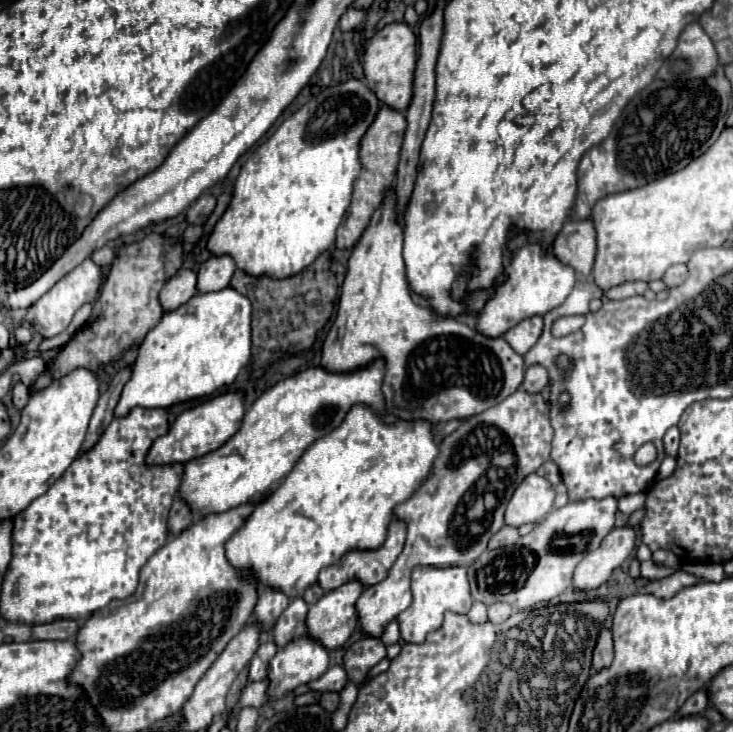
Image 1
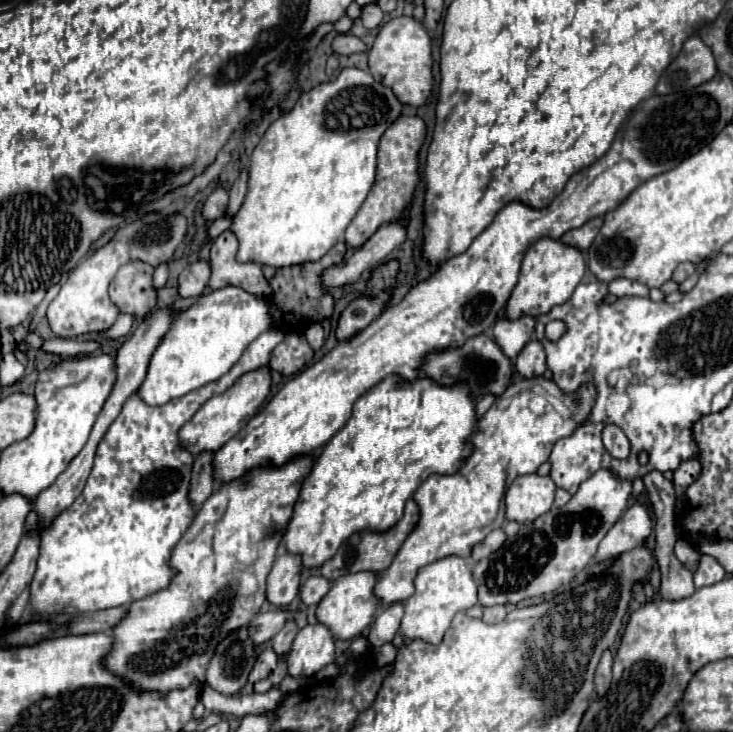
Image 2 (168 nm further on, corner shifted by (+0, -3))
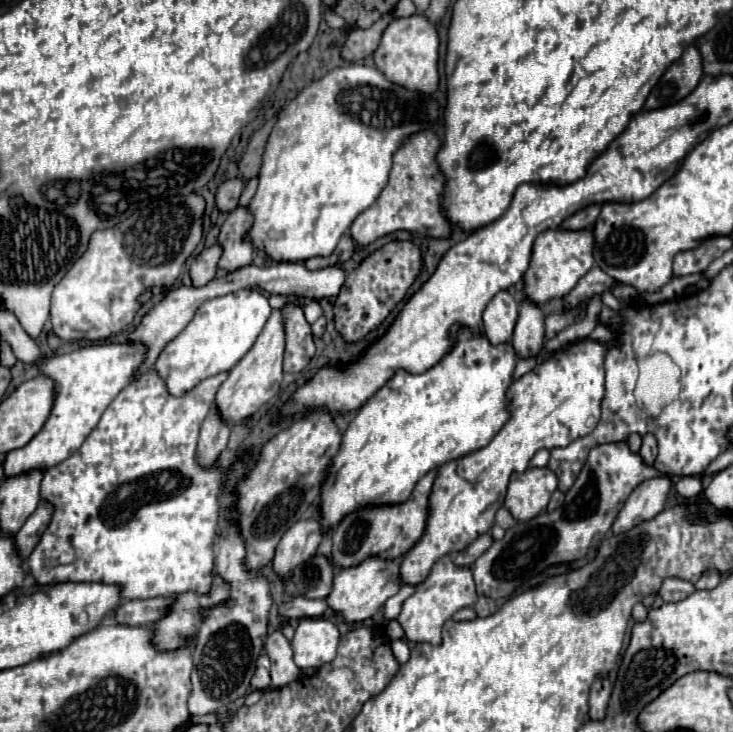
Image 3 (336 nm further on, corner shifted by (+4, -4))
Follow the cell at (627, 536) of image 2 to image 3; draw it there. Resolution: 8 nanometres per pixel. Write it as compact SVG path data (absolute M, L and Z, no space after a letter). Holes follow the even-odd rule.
M671 476L643 480L631 492L629 500L621 508L621 512L613 524L613 534L625 532L625 528L633 528L633 524L639 524L641 520L651 520L653 516L657 516L657 512L661 512L665 506L671 486L673 486Z

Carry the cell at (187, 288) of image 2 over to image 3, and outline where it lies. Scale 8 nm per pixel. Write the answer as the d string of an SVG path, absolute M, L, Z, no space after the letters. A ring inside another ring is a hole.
M213 244L211 248L205 248L191 264L189 274L195 286L205 286L209 280L215 278L217 274L217 262L223 254L223 248L219 244Z

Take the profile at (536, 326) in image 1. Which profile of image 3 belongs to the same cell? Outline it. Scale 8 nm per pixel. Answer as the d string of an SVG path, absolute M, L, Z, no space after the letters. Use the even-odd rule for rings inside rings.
M507 290L497 292L483 310L485 336L489 336L493 344L511 340L515 322L517 322L517 300Z

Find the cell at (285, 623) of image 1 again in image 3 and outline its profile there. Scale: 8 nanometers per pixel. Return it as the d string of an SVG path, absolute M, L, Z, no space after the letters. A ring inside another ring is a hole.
M275 630L265 640L265 652L271 658L271 678L273 686L285 686L299 678L299 668L293 662L293 650L289 640Z

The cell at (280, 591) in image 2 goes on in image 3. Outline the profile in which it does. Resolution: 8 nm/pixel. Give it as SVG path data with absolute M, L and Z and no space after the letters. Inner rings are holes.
M319 506L313 508L313 514L307 520L295 522L281 538L273 566L279 576L285 576L289 568L295 568L301 564L301 560L309 560L309 556L315 554L317 546L321 544L323 528L321 528L321 512Z

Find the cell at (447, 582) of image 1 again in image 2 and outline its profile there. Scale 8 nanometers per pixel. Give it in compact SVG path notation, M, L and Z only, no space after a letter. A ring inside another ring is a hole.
M445 557L419 569L415 577L415 593L403 603L405 615L401 619L401 633L407 639L423 639L425 643L441 643L451 619L459 611L467 611L477 603L477 587L471 571L461 557Z

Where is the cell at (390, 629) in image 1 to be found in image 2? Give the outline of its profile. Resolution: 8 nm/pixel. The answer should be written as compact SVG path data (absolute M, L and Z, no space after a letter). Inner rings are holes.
M395 603L395 605L383 609L371 625L371 631L369 631L371 645L381 647L385 643L391 643L399 631L401 617L403 617L403 605L401 603Z

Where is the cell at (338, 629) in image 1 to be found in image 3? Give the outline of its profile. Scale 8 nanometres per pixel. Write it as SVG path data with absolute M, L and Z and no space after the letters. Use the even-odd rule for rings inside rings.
M367 558L361 564L343 568L339 574L335 574L333 592L327 596L327 602L329 602L329 608L337 610L347 622L363 622L371 618L393 594L397 594L399 588L401 588L399 562Z

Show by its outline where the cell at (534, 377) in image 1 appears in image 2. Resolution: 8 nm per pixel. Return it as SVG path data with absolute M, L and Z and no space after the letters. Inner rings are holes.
M529 341L525 345L525 349L519 353L519 357L515 359L515 371L523 379L535 379L535 377L541 377L545 373L545 369L547 369L545 351L543 351L541 343Z

